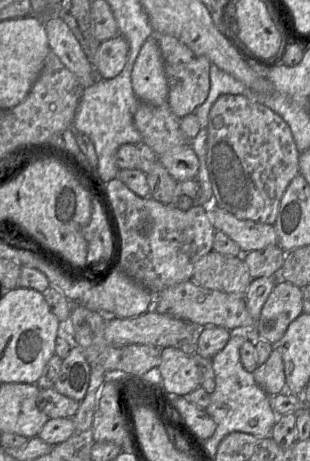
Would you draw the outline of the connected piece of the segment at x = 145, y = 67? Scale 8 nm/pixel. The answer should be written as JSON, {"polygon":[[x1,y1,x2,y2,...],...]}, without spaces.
{"polygon":[[154,37,143,44,131,73,131,84,140,102,167,105,168,83,159,45]]}

